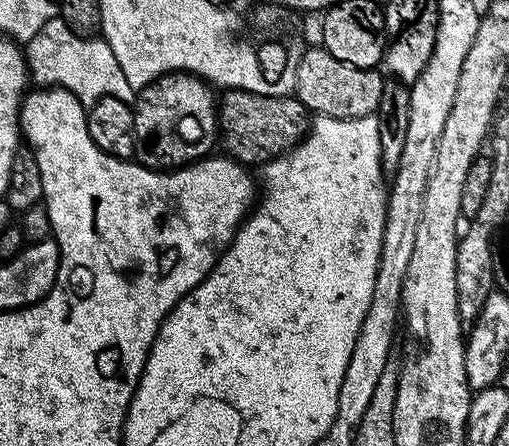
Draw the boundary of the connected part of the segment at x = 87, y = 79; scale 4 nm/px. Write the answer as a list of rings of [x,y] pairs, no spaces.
[[[62,19],[45,22],[40,32],[24,44],[24,55],[29,79],[38,83],[35,85],[63,88],[84,106],[97,103],[102,96],[114,96],[130,104],[136,95],[128,78],[124,78],[124,70],[120,70],[120,62],[116,62],[116,54],[112,54],[112,46],[101,38],[77,37]]]

